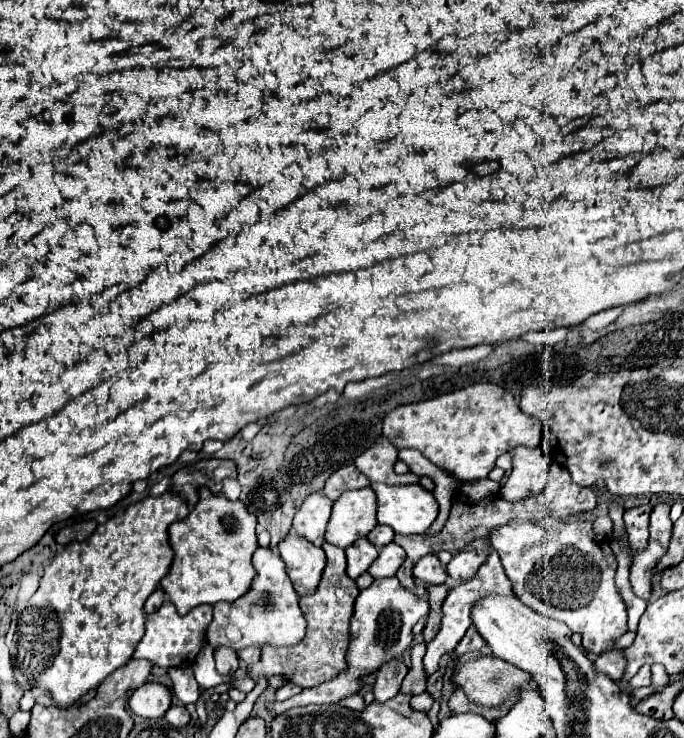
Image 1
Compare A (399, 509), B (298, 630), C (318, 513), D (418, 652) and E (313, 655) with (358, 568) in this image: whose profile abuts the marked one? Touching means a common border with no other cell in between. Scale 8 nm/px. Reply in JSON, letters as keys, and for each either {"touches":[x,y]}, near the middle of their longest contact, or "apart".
{"A":"apart","B":"apart","C":"apart","D":"apart","E":{"touches":[346,566]}}

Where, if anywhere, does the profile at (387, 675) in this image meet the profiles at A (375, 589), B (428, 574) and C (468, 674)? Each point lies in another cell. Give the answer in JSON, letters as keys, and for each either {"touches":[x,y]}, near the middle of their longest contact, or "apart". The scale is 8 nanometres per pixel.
{"A":{"touches":[388,662]},"B":"apart","C":"apart"}

